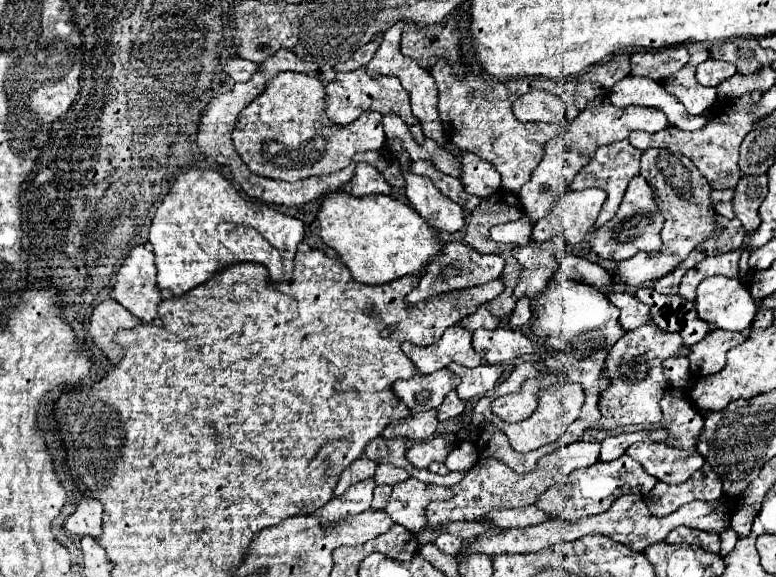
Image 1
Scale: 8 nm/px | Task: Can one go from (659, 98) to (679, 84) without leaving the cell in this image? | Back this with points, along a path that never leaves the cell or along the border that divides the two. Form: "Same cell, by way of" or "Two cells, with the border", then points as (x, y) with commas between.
Two cells, with the border (660, 81), (663, 88), (669, 94), (675, 96), (687, 109), (687, 112), (693, 116), (698, 116), (710, 107), (715, 106)

